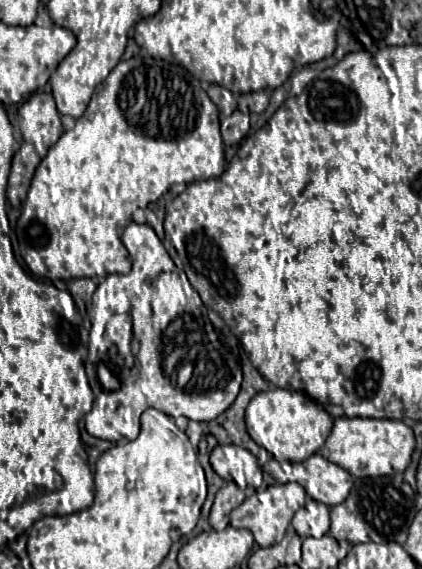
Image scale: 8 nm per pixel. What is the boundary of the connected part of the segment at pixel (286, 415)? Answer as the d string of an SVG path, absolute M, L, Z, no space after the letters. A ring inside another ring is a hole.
M273 388L257 394L245 410L245 422L249 436L261 448L265 448L277 460L289 462L303 462L305 458L315 454L325 444L325 438L329 436L333 426L331 416L307 394L283 388Z

